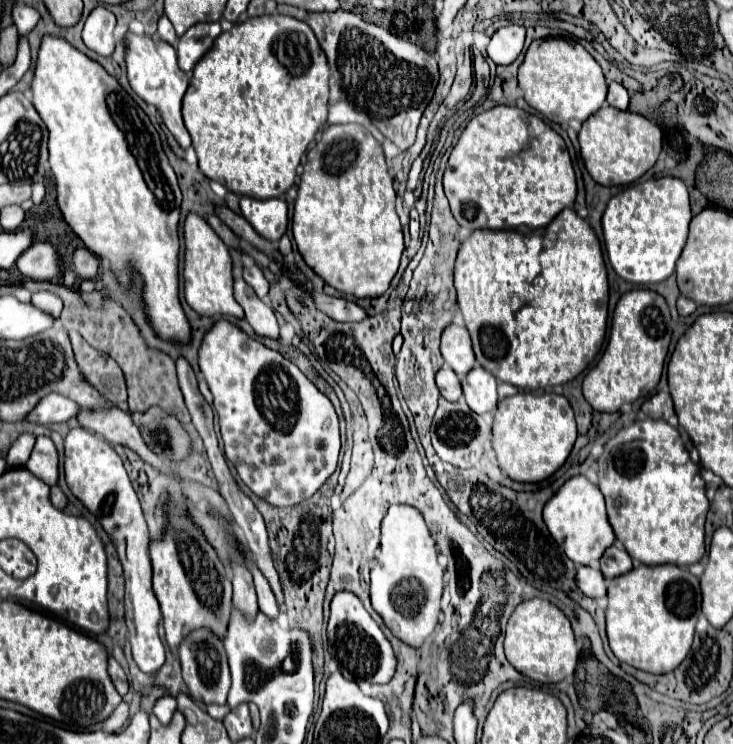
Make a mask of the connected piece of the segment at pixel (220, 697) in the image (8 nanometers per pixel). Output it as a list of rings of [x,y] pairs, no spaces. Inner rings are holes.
[[[194,631],[180,645],[178,659],[182,665],[184,683],[194,701],[200,701],[204,705],[210,705],[210,703],[224,705],[226,703],[228,689],[230,689],[230,671],[228,671],[228,661],[224,655],[224,645],[220,639],[216,639],[216,635],[208,635],[208,631]]]

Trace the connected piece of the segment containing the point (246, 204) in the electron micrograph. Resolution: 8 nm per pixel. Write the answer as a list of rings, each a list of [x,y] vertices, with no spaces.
[[[240,199],[242,215],[268,241],[278,241],[288,227],[288,205],[282,199]]]

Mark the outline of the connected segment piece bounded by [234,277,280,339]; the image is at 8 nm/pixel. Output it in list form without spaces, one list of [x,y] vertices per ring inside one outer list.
[[[236,279],[234,281],[234,297],[238,299],[240,307],[246,313],[246,321],[252,325],[252,329],[256,331],[256,335],[260,337],[270,337],[270,339],[280,339],[278,333],[278,321],[276,315],[272,311],[272,307],[260,299],[250,285],[244,283],[244,279]]]

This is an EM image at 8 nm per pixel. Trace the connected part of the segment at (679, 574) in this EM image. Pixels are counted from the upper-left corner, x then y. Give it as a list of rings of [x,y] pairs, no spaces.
[[[640,565],[608,583],[608,609],[606,609],[606,633],[614,655],[648,673],[668,673],[674,671],[692,647],[694,625],[700,615],[700,583],[686,567],[678,565]]]

